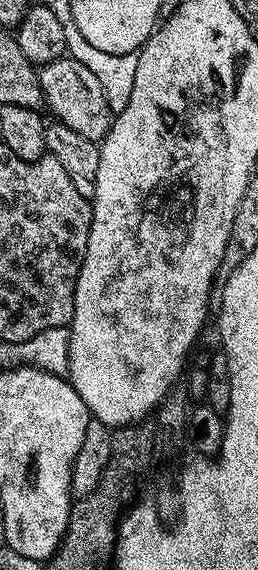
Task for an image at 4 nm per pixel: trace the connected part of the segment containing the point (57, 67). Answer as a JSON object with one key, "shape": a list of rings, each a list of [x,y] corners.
{"shape":[[[73,58],[54,60],[50,64],[41,65],[37,69],[38,81],[42,87],[42,98],[45,107],[55,112],[61,123],[67,124],[76,134],[84,134],[84,138],[100,142],[110,132],[112,113],[104,86],[100,86],[100,78],[84,62]]]}

